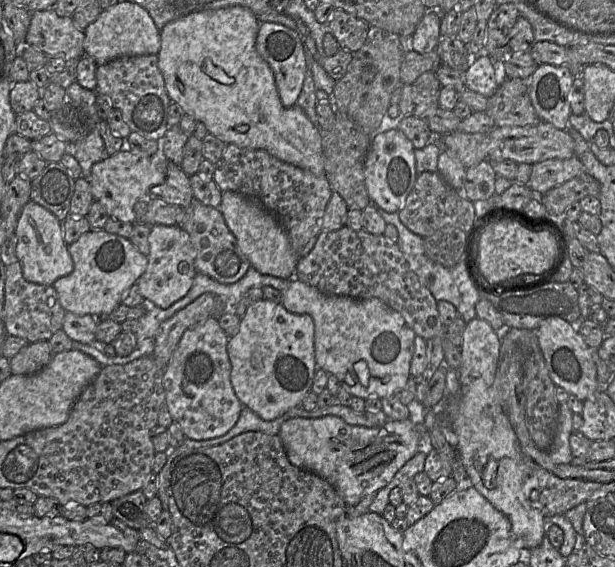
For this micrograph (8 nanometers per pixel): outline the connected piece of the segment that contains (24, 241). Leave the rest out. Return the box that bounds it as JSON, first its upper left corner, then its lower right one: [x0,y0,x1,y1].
[16,201,74,286]

